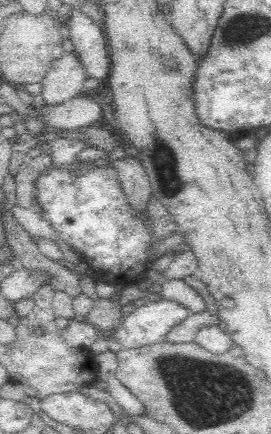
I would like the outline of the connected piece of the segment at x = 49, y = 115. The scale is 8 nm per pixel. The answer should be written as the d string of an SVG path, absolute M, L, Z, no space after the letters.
M78 95L60 105L43 106L36 113L45 126L73 130L97 125L102 117L102 106L88 95Z

